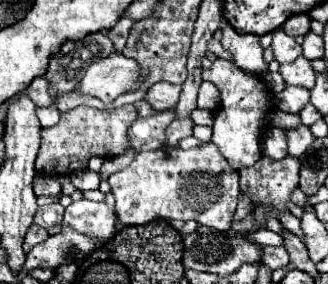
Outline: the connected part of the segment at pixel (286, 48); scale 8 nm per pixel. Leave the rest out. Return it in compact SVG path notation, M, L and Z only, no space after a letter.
M282 29L274 31L274 41L272 41L272 51L274 51L274 59L278 63L292 63L296 57L302 55L302 47L300 43L286 35Z

